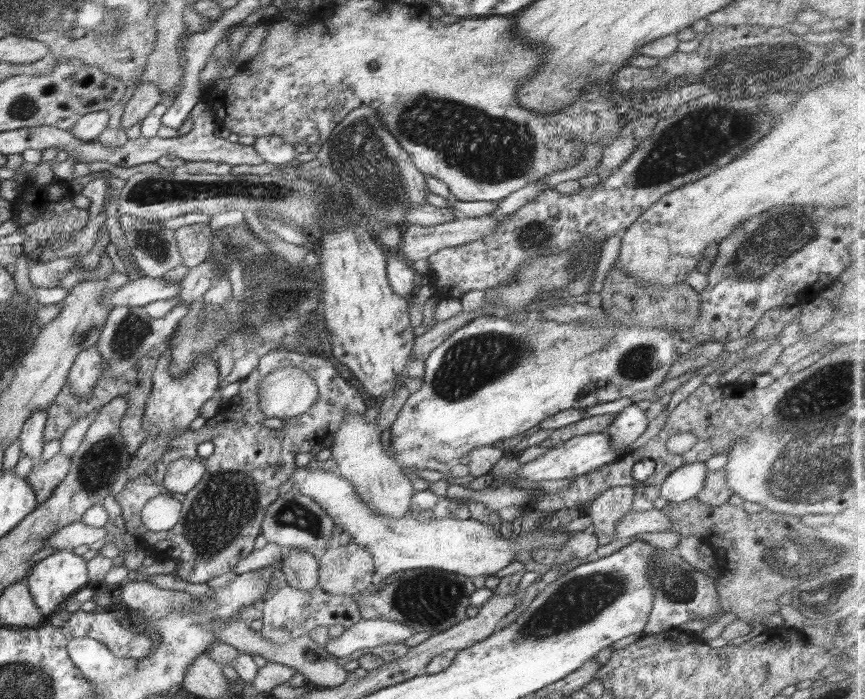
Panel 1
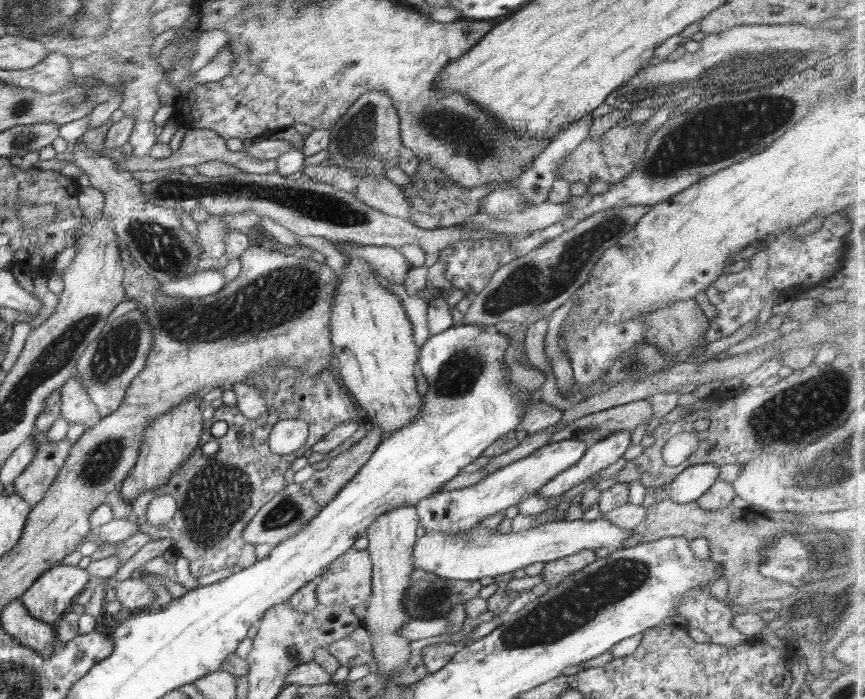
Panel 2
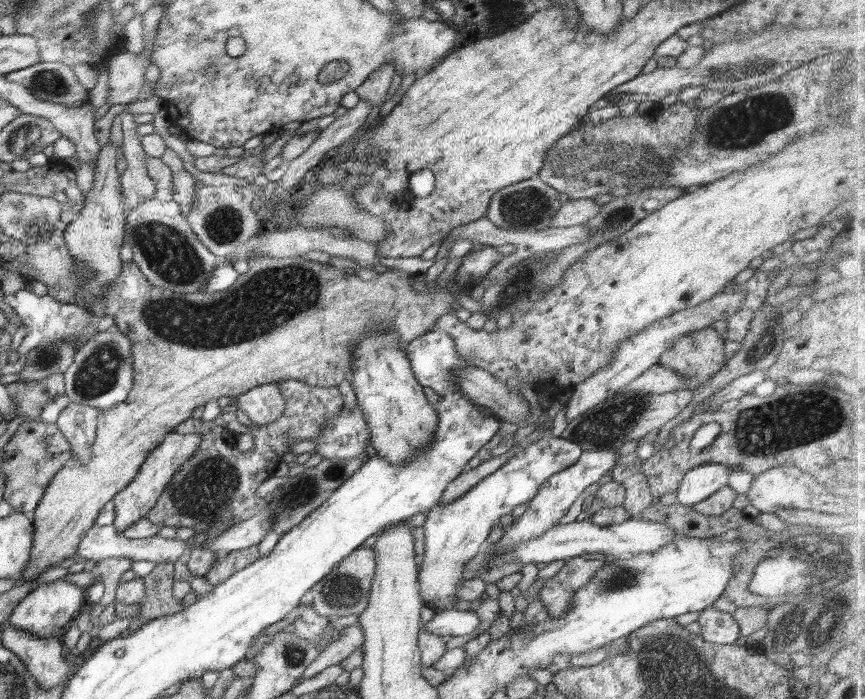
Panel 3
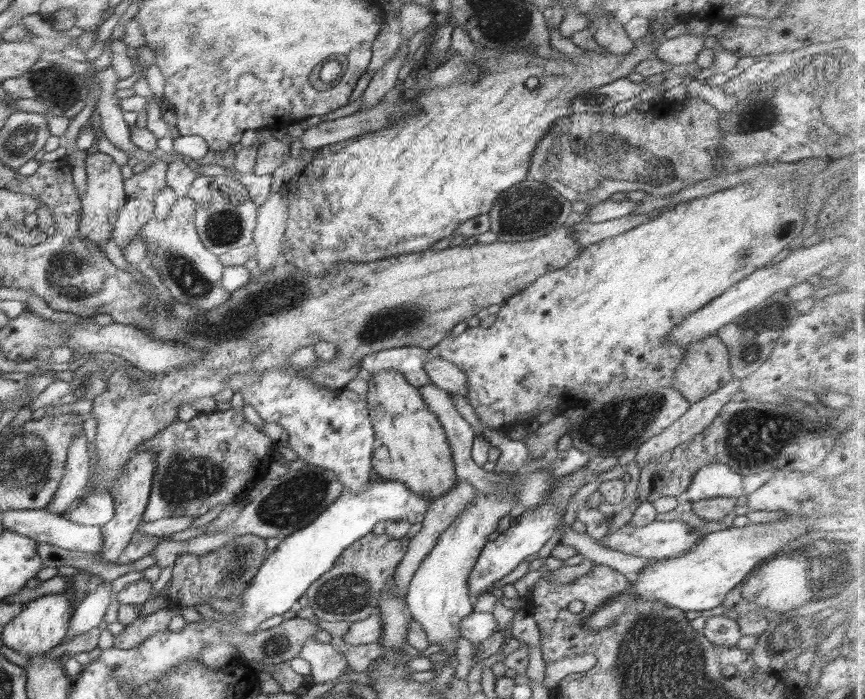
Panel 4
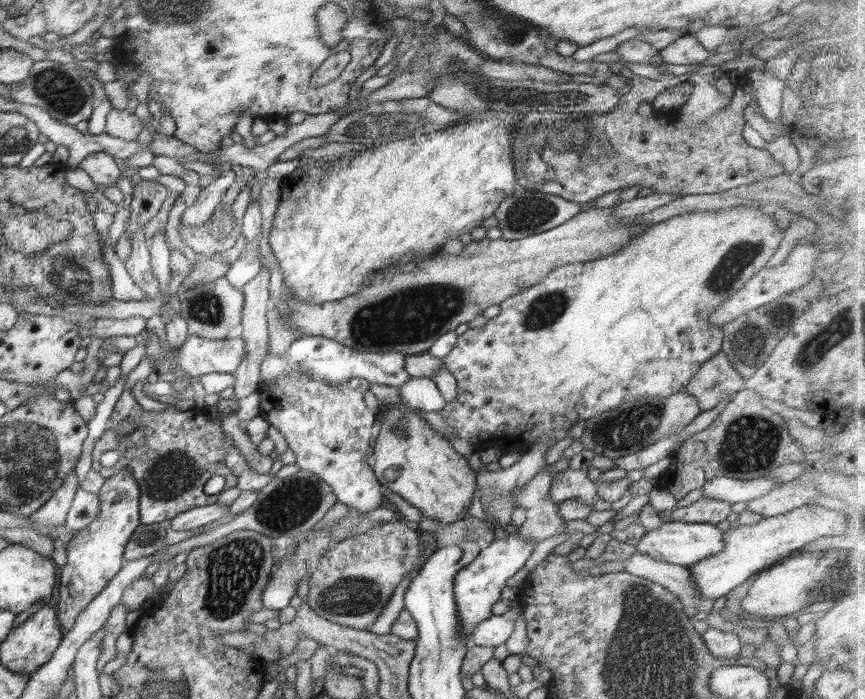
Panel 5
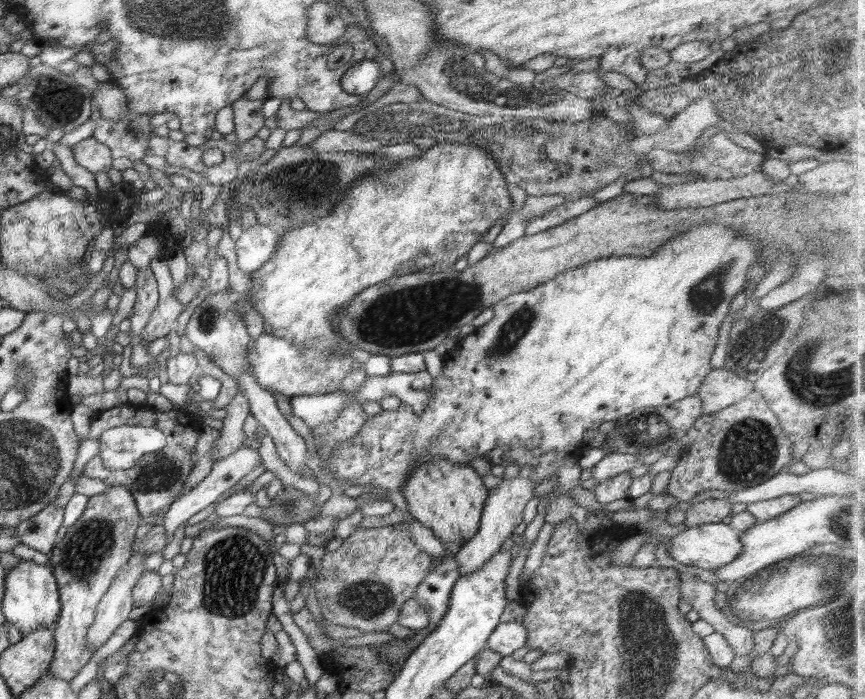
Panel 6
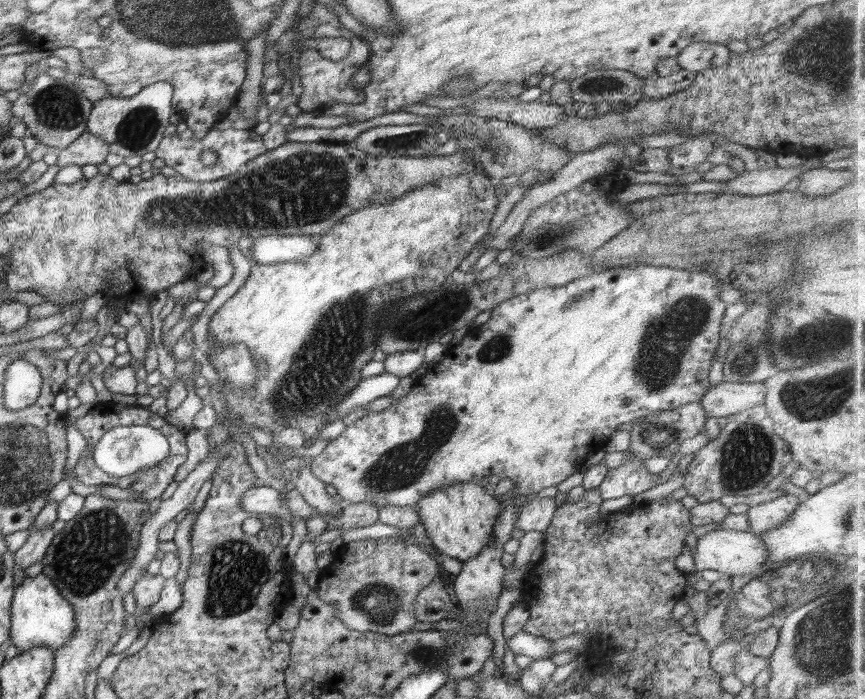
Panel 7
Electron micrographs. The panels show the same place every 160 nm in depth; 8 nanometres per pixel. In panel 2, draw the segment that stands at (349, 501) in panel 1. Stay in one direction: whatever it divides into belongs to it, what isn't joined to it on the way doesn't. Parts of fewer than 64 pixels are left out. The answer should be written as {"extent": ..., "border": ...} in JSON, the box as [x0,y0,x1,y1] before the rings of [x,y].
{"extent":[412,518,632,581],"border":[[[598,518],[587,522],[586,520],[560,520],[560,522],[550,522],[541,526],[536,526],[523,532],[511,532],[510,534],[500,534],[495,530],[476,526],[474,529],[464,531],[464,533],[426,533],[422,538],[416,540],[412,549],[412,564],[416,570],[422,569],[428,573],[438,575],[444,579],[452,581],[477,581],[485,577],[495,578],[500,574],[519,572],[537,562],[551,563],[556,560],[582,553],[584,550],[595,551],[596,548],[608,548],[610,551],[624,549],[632,546],[625,545],[626,539],[632,535],[632,530],[622,530],[620,526],[612,524],[608,520]]]}

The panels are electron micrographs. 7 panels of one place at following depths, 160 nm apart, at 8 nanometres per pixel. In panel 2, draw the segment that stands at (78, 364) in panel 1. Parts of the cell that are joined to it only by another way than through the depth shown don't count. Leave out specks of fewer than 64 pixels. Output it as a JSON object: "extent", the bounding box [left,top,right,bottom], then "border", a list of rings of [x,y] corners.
{"extent":[60,376,101,430],"border":[[[71,376],[60,388],[60,414],[68,424],[83,424],[87,430],[94,428],[101,419],[98,407],[88,396],[77,376]]]}

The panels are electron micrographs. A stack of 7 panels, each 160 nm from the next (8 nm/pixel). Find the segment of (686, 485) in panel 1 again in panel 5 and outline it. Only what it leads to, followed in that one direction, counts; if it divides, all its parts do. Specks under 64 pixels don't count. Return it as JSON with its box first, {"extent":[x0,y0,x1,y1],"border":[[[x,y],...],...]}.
{"extent":[701,475,784,505],"border":[[[770,475],[752,480],[717,476],[705,482],[701,489],[706,498],[728,502],[730,505],[738,502],[747,504],[750,500],[758,499],[770,493],[781,483],[784,482],[775,481]]]}

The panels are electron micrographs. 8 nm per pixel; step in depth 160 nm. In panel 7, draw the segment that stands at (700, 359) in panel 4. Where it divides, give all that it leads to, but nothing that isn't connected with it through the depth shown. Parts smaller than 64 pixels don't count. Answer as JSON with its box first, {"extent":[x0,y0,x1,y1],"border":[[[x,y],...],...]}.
{"extent":[700,381,766,418],"border":[[[724,381],[711,385],[700,401],[708,417],[724,418],[764,404],[766,389],[764,383]]]}

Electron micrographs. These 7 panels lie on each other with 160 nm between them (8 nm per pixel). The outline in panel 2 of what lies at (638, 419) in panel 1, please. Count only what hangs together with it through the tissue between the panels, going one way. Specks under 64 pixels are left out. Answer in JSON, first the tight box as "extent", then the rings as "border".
{"extent":[540,430,632,499],"border":[[[621,430],[591,444],[574,466],[561,472],[542,486],[540,495],[544,499],[560,499],[562,495],[583,480],[595,479],[600,471],[624,456],[626,448],[632,444],[631,433],[632,430]]]}

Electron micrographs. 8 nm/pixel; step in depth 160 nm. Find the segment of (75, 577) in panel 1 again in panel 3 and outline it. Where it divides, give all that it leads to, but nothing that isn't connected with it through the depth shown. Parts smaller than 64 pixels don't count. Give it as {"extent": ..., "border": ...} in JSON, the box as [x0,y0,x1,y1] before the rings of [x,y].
{"extent":[8,579,85,639],"border":[[[63,579],[37,585],[33,592],[13,610],[13,616],[10,617],[8,624],[32,633],[32,637],[36,639],[62,636],[85,606],[84,595],[84,588]]]}

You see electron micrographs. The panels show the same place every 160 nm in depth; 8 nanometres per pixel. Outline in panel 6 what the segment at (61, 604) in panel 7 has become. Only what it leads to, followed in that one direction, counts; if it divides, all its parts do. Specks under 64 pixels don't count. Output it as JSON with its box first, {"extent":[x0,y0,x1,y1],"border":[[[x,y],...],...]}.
{"extent":[3,560,61,636],"border":[[[20,560],[19,564],[10,570],[6,577],[6,593],[3,601],[3,610],[10,625],[14,625],[23,636],[30,635],[38,627],[54,628],[54,623],[61,613],[59,588],[52,569],[47,565],[38,565],[36,562]]]}

